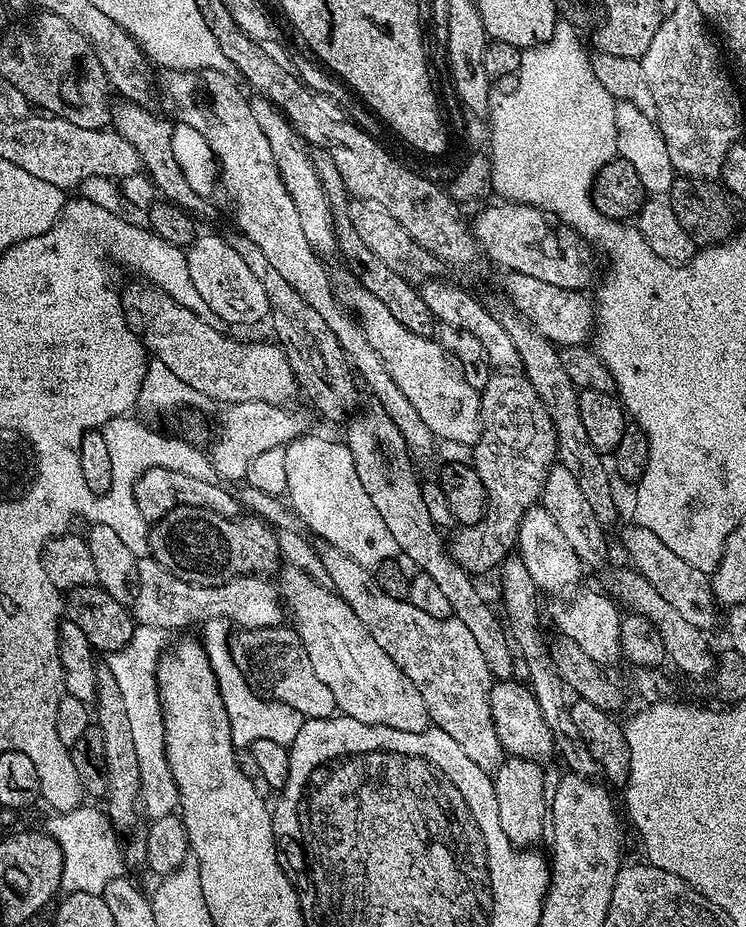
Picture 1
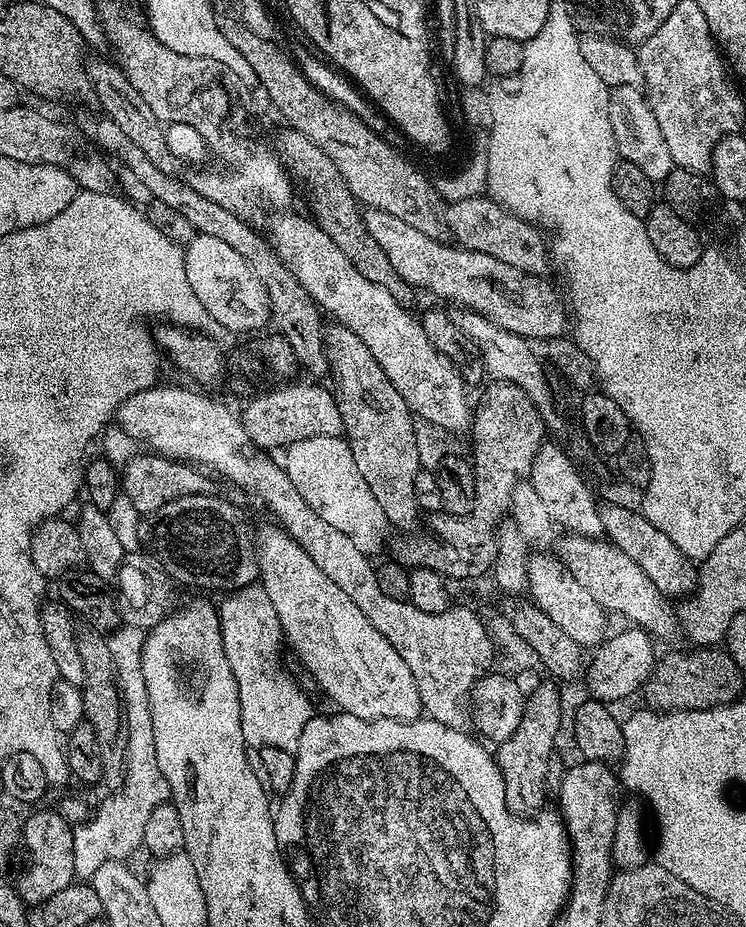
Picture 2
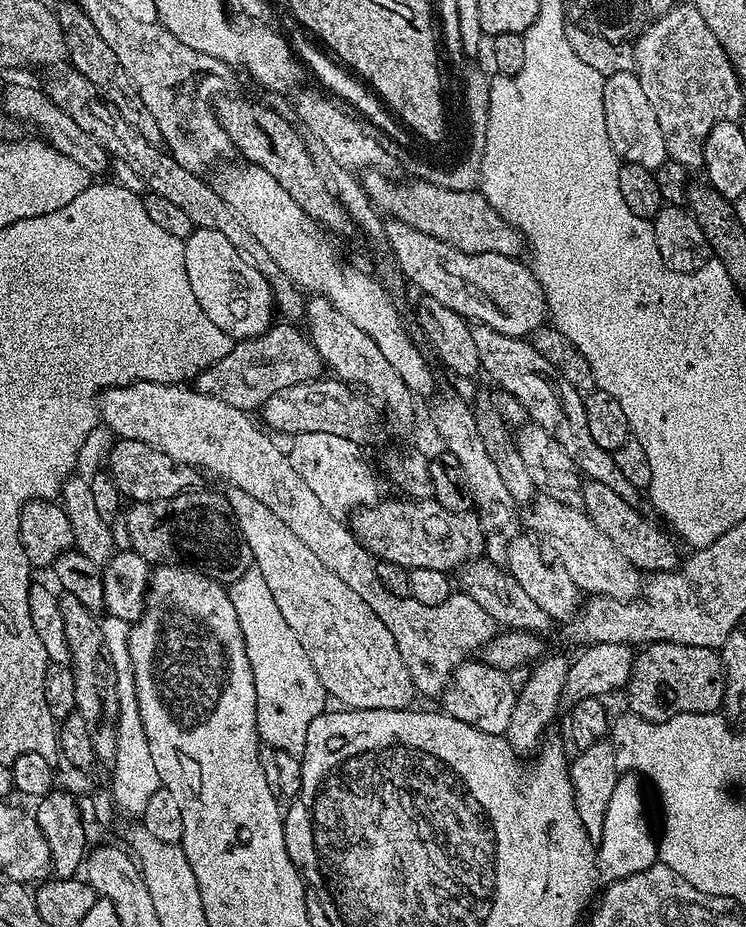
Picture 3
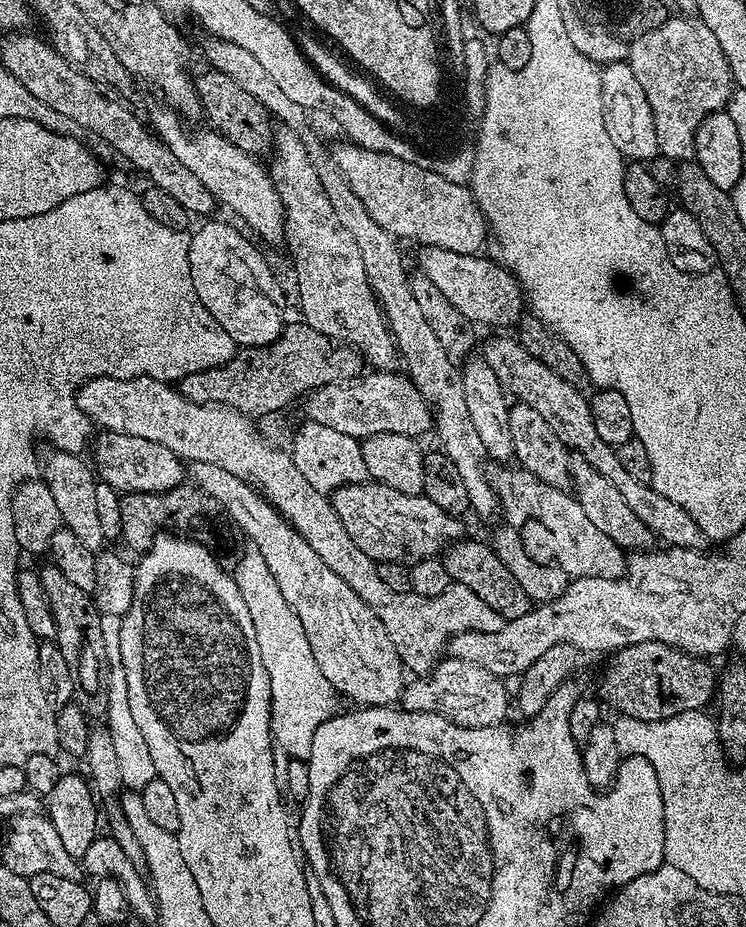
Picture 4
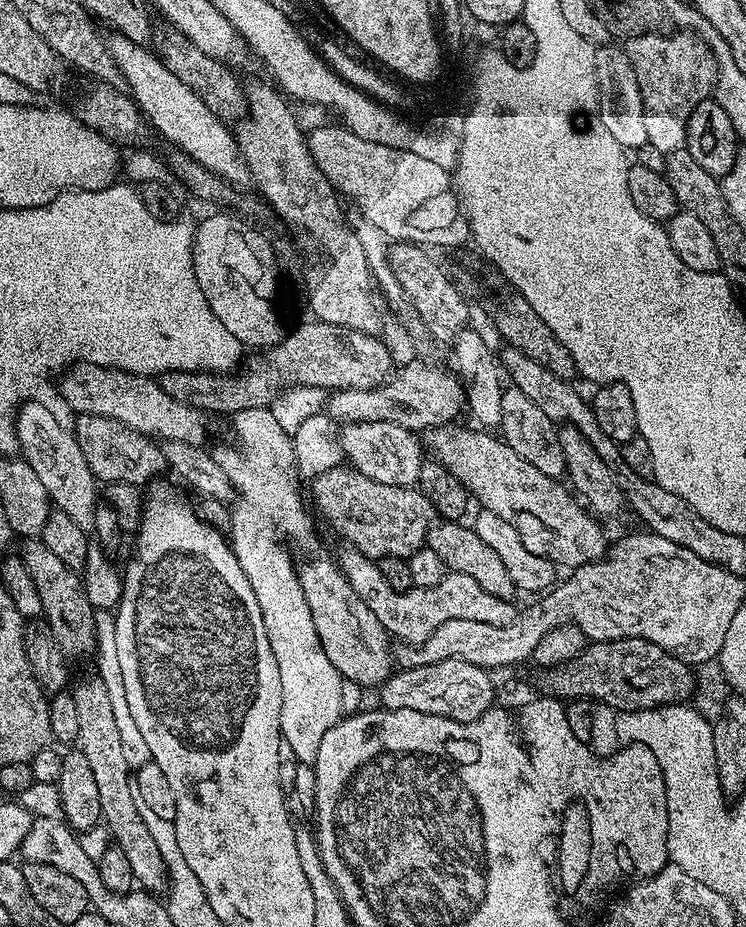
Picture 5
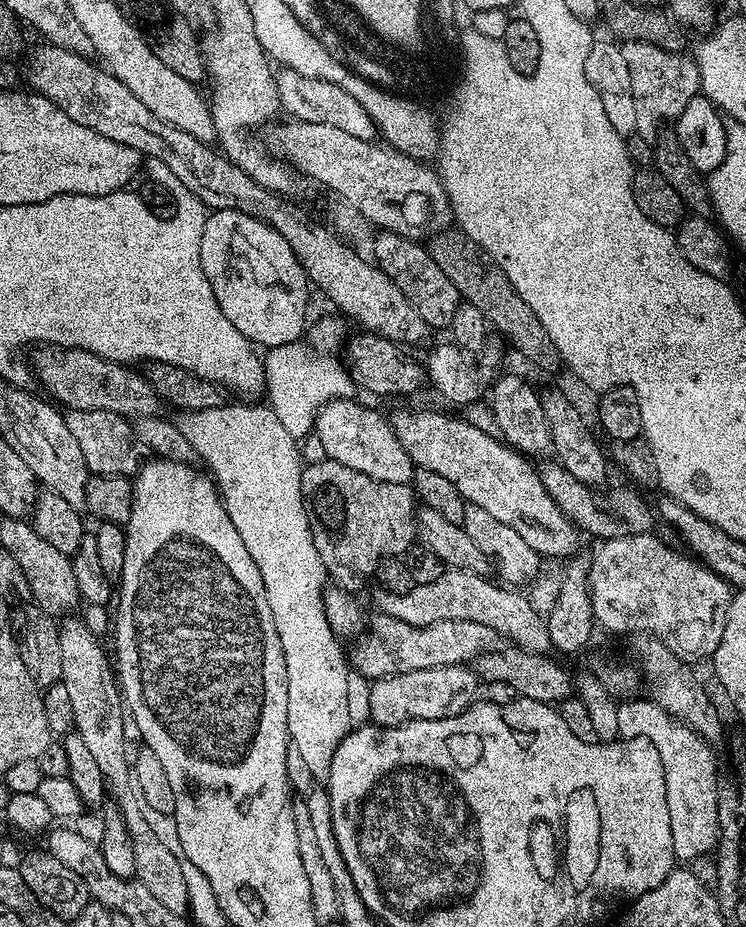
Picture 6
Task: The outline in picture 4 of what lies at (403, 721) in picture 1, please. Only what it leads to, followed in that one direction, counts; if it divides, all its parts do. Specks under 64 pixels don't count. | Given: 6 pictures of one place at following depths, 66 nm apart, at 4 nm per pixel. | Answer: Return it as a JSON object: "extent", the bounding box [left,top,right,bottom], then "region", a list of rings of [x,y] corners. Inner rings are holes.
{"extent":[186,461,406,705],"region":[[[191,461],[186,476],[196,487],[210,494],[210,498],[222,502],[237,529],[243,535],[245,532],[262,558],[266,558],[266,566],[270,566],[278,590],[282,590],[292,613],[302,622],[302,630],[306,630],[310,650],[314,650],[314,662],[318,662],[318,670],[326,674],[326,682],[330,682],[341,697],[349,696],[353,705],[395,705],[404,695],[406,669],[378,614],[374,614],[374,610],[370,610],[370,606],[366,606],[366,602],[362,602],[362,598],[358,598],[358,594],[354,594],[354,590],[350,590],[350,586],[346,586],[346,582],[314,554],[314,550],[310,550],[310,542],[306,542],[268,497],[248,481],[238,478],[238,474],[230,474],[230,470],[214,462]]]}

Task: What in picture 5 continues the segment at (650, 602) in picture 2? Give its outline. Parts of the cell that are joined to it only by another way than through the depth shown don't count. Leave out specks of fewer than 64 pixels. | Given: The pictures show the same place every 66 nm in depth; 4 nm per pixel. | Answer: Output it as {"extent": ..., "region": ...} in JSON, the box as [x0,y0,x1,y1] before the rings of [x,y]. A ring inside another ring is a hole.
{"extent":[431,426,606,570],"region":[[[437,426],[431,429],[432,452],[431,455],[439,460],[458,482],[468,487],[469,493],[480,503],[479,507],[486,512],[498,514],[498,518],[510,522],[514,530],[522,538],[522,546],[530,550],[530,554],[538,554],[542,558],[551,560],[553,564],[564,570],[580,568],[584,564],[593,564],[596,560],[603,560],[606,556],[606,543],[604,544],[604,532],[601,521],[588,511],[587,507],[557,477],[542,474],[510,450],[503,439],[486,430],[471,432],[468,428],[452,428],[456,426]]]}

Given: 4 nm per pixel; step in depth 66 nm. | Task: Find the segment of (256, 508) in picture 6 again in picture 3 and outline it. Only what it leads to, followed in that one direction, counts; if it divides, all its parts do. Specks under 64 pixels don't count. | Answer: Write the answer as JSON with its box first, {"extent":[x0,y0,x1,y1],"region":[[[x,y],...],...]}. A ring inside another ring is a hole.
{"extent":[230,567,326,756],"region":[[[253,567],[238,582],[230,585],[235,593],[236,613],[244,631],[244,645],[249,652],[256,683],[256,729],[261,741],[272,750],[300,756],[306,746],[306,730],[310,722],[326,711],[326,693],[310,658],[304,653],[298,634],[290,630],[286,618],[274,602],[266,578]]]}

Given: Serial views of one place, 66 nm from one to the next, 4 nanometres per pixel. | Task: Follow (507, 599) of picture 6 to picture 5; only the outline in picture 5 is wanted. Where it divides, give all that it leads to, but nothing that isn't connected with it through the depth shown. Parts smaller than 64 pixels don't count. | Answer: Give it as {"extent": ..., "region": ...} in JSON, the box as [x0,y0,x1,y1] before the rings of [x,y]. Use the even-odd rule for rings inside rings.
{"extent":[338,546,518,644],"region":[[[351,546],[343,550],[345,552],[338,559],[340,573],[350,582],[350,586],[354,586],[354,594],[358,594],[358,598],[370,606],[374,618],[382,622],[389,637],[396,639],[397,636],[397,641],[405,644],[424,644],[426,638],[430,638],[430,634],[442,626],[442,622],[454,622],[454,618],[466,618],[469,622],[490,622],[490,626],[507,626],[518,615],[518,608],[515,608],[512,600],[486,594],[486,590],[482,590],[474,578],[457,572],[449,572],[433,588],[413,587],[409,592],[395,592],[390,590],[386,578],[382,578],[377,561],[363,556],[357,548]]]}

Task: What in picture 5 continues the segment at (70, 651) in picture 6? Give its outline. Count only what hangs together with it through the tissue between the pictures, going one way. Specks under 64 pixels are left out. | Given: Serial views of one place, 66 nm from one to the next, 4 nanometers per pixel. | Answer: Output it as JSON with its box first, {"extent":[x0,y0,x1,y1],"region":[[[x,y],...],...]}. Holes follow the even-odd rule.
{"extent":[71,678,168,894],"region":[[[103,678],[80,680],[71,689],[74,706],[78,710],[78,738],[76,744],[94,773],[98,786],[98,798],[102,801],[102,824],[108,828],[111,843],[119,847],[130,861],[133,881],[149,894],[160,894],[168,887],[168,871],[158,854],[158,846],[146,830],[142,816],[138,814],[134,780],[122,751],[118,735],[118,722],[114,718],[114,706],[110,706],[110,690],[106,690]]]}

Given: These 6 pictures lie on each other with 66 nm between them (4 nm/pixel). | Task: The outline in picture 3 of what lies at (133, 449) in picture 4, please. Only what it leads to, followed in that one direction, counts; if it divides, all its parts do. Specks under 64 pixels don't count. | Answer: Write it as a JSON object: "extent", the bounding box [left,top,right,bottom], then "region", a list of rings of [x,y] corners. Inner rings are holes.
{"extent":[106,440,197,504],"region":[[[141,440],[115,441],[116,445],[108,452],[106,471],[114,478],[114,486],[118,486],[121,497],[138,504],[153,504],[155,500],[174,498],[180,492],[197,487],[197,469],[191,464],[180,464],[170,454],[158,450]]]}

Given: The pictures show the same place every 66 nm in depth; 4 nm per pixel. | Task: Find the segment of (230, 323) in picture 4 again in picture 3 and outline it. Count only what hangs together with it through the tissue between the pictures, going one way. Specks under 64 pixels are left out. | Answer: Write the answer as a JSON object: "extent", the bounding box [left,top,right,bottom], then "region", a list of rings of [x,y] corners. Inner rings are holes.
{"extent":[182,228,272,341],"region":[[[196,228],[183,241],[182,251],[186,258],[186,278],[190,290],[194,290],[198,306],[202,306],[206,318],[210,318],[210,322],[214,322],[218,330],[237,341],[261,336],[272,327],[272,287],[263,274],[234,248],[226,234],[218,234],[218,230]]]}

